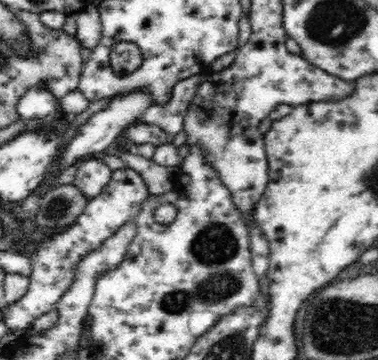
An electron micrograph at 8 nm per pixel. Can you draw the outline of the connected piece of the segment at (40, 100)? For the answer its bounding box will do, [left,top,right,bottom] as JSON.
[17,88,61,119]

